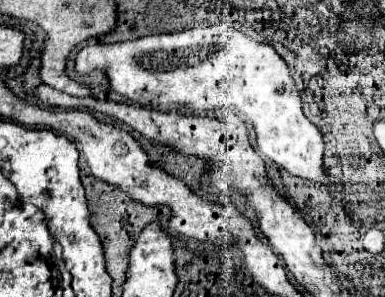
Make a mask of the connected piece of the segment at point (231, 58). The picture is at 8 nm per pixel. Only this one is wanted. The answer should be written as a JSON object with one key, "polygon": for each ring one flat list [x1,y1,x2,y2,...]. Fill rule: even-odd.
{"polygon":[[221,22,209,28,191,28,173,34,155,34,127,42,93,44,81,48,75,58,75,72,83,76,95,70,101,70,109,78,111,90,115,90,119,96,147,108,165,110,171,106,187,106,195,116,211,116,221,112,221,108,227,110,229,104,235,114,245,116,245,120,251,122,251,126,255,128,255,146,265,158,295,176,313,182,327,182,327,176,323,174,321,132,305,118,301,110,301,96,295,90,287,64,275,52,273,46,255,42,253,38,237,30,233,24]]}

